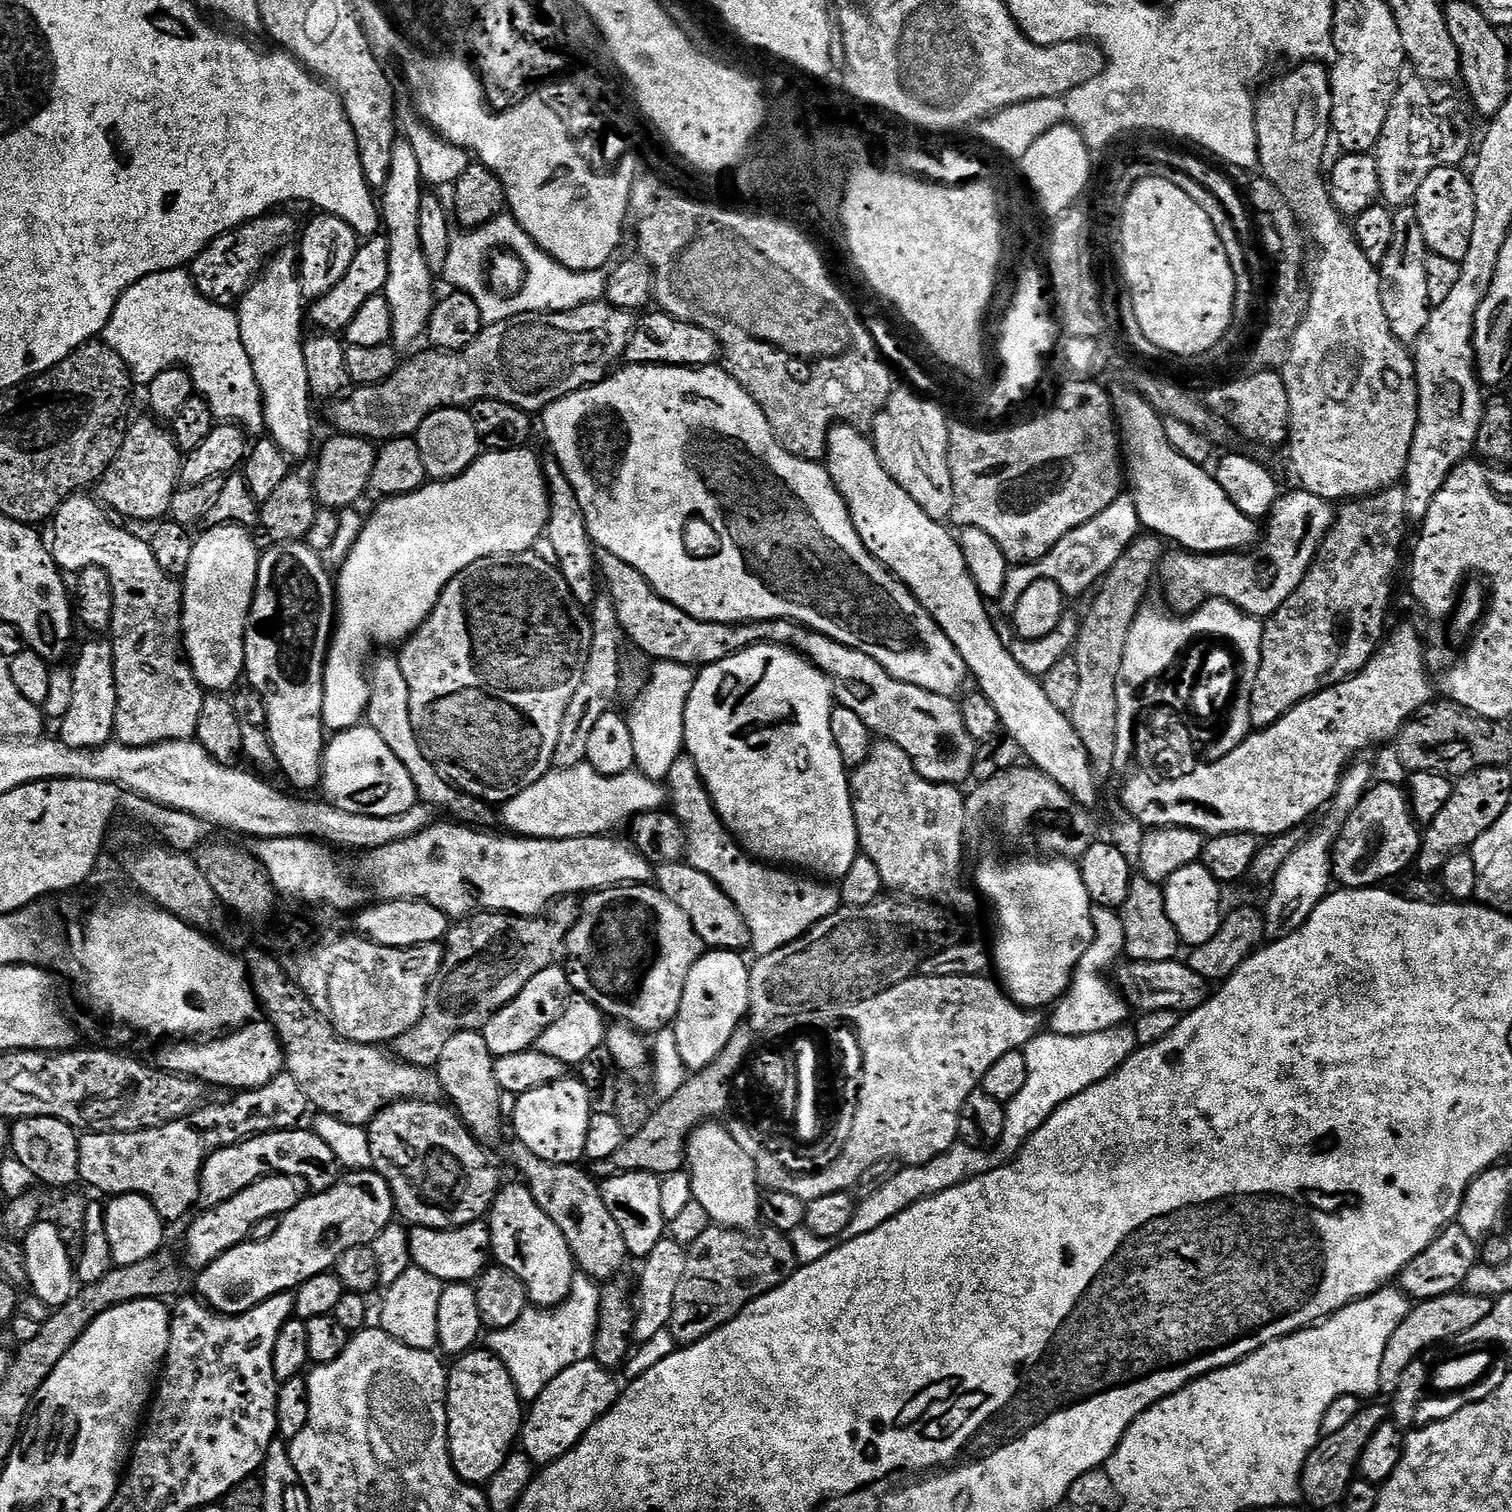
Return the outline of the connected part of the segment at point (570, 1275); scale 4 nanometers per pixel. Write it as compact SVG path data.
M505 1183L496 1194L486 1223L491 1236L491 1255L500 1263L499 1267L524 1284L535 1307L557 1308L570 1294L578 1269L562 1230L534 1202L534 1194L523 1183Z

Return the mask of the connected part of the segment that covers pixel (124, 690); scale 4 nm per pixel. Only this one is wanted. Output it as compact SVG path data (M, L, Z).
M77 494L65 500L50 521L50 551L56 565L65 573L76 574L84 568L98 567L108 572L112 583L113 616L110 639L114 650L118 690L115 739L131 748L145 748L171 740L191 740L195 737L198 722L202 718L202 702L206 692L196 680L185 655L181 635L181 608L184 600L181 585L177 577L158 566L154 550L147 539L132 536L127 527L119 528L112 524L113 517L93 500L88 494Z

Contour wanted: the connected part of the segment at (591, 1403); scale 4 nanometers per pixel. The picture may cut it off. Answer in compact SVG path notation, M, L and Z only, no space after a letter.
M594 1359L583 1360L567 1367L546 1386L536 1401L531 1403L529 1414L521 1425L520 1448L533 1465L552 1464L566 1454L616 1404L622 1388L611 1371Z

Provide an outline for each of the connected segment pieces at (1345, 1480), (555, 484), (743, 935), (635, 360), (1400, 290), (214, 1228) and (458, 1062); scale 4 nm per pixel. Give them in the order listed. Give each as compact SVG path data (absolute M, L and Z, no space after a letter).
M1372 1404L1361 1407L1349 1423L1336 1434L1323 1437L1316 1448L1306 1458L1300 1475L1300 1490L1305 1501L1309 1500L1316 1508L1332 1508L1343 1505L1344 1495L1352 1480L1357 1479L1360 1459L1367 1443L1374 1438L1378 1428L1390 1420L1387 1407Z
M548 462L544 464L545 480L549 485L549 513L548 525L545 528L546 540L554 552L557 568L570 586L573 598L581 606L590 606L598 595L595 588L596 574L594 572L594 542L591 538L591 531L585 524L586 516L582 514L582 508L578 503L577 494L570 486L560 464Z
M687 862L666 863L657 867L654 880L660 892L686 912L707 949L740 952L751 945L749 928L741 912L709 875Z
M652 311L647 313L649 316L645 320L640 318L636 321L636 328L623 355L629 365L663 364L673 368L707 368L717 363L721 355L720 343L716 341L714 334L710 334L710 330L675 320L666 312Z
M1415 207L1395 209L1392 217L1394 238L1390 238L1390 246L1378 270L1382 310L1386 313L1386 322L1390 322L1394 338L1398 338L1400 344L1412 346L1426 330L1426 322L1430 322L1430 314L1434 307L1430 302L1430 290L1426 290L1426 262L1430 253L1426 246L1426 238L1422 238L1422 226L1418 222Z
M264 1176L258 1182L246 1186L242 1194L234 1194L226 1202L222 1202L216 1208L201 1211L200 1217L188 1228L184 1236L184 1260L193 1270L204 1268L210 1262L214 1262L226 1250L245 1243L251 1237L254 1226L266 1218L284 1216L302 1198L301 1181L293 1176Z
M462 1031L446 1042L434 1069L442 1086L443 1095L450 1098L451 1107L477 1140L493 1146L502 1132L504 1115L501 1112L501 1090L493 1066L495 1057L489 1039L479 1031Z

